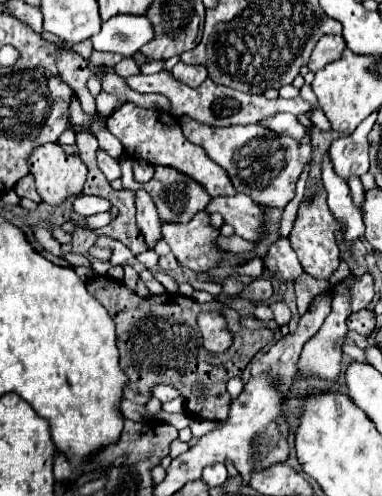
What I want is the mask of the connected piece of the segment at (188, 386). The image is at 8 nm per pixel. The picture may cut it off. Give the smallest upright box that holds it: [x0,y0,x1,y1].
[87,274,271,422]

